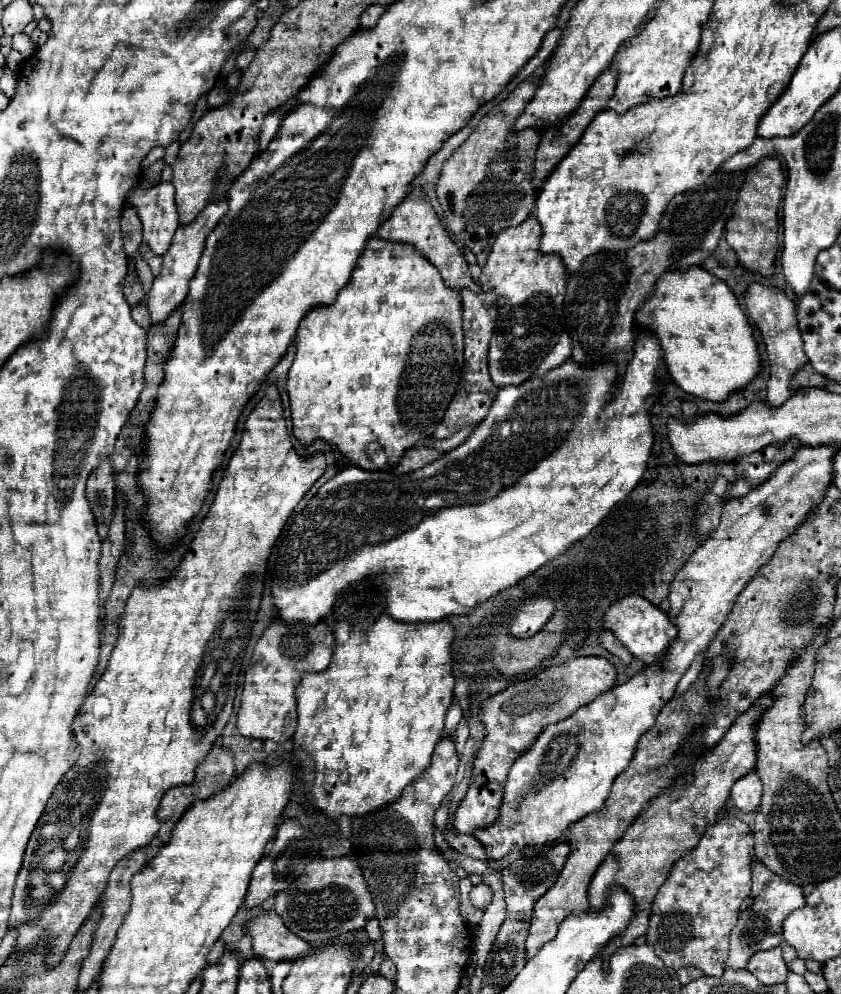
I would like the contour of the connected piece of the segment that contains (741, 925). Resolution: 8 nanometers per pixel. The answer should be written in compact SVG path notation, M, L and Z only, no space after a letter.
M757 857L751 863L751 875L753 875L751 877L751 881L753 881L751 905L749 905L749 909L743 911L743 915L739 917L737 925L731 931L729 959L725 963L725 967L731 967L731 969L745 969L745 963L753 953L781 945L783 921L787 919L787 915L791 911L805 905L805 895L803 895L801 885L793 885L791 881L777 877L777 873L769 873L769 869L765 869L765 865L761 865L761 861L757 861Z

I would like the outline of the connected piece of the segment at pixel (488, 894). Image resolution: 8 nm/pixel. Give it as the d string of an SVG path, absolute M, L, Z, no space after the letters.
M487 883L473 885L473 889L471 889L471 903L477 909L487 909L489 903L491 903L491 897L493 897L493 891L491 891L491 887Z

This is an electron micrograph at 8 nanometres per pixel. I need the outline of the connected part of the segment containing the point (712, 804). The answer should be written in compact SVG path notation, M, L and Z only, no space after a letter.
M761 695L749 711L745 711L741 717L737 717L737 721L731 725L731 729L729 729L729 731L725 733L725 737L719 741L719 745L715 745L713 749L709 749L709 755L695 765L695 771L693 771L693 773L695 773L695 781L693 781L691 785L681 787L681 789L661 791L661 793L657 795L657 799L653 799L653 801L649 803L649 807L641 813L641 817L637 817L637 821L627 829L625 837L621 837L621 841L617 841L617 845L611 849L609 857L599 865L599 869L597 869L597 873L595 873L593 881L591 881L591 887L589 887L589 903L591 903L593 909L599 909L599 907L605 905L605 893L607 893L607 889L609 889L611 885L621 885L621 887L627 889L627 891L633 895L633 899L635 899L635 919L633 919L633 923L627 927L627 931L625 931L621 937L615 937L615 939L611 939L611 941L607 943L607 949L603 949L603 953L605 953L603 961L607 961L607 957L609 957L617 947L621 947L621 945L631 945L639 935L645 935L645 931L647 931L647 927L649 927L653 897L655 897L657 889L663 885L663 881L665 881L665 877L667 877L667 873L669 873L669 867L671 867L687 849L691 849L691 847L697 845L697 841L699 841L697 837L703 835L705 827L709 827L709 825L715 823L715 817L717 817L717 813L721 811L721 807L725 805L733 783L735 783L739 777L747 775L747 773L755 767L755 757L757 757L757 755L755 755L755 741L753 741L753 727L755 727L753 723L759 721L757 717L761 717L761 709L767 709L769 703L771 703L771 699L765 697L765 695Z

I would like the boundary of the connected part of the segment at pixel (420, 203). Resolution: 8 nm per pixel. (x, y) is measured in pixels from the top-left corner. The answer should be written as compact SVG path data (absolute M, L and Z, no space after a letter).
M413 187L405 195L405 199L395 207L393 215L379 227L379 233L377 235L381 239L387 239L387 241L407 241L407 243L413 243L441 271L441 277L443 277L445 285L449 285L453 289L467 287L473 293L479 293L481 291L481 287L471 279L469 265L463 259L457 243L449 237L447 229L441 225L437 213L433 211L433 205L429 203L427 193L421 187Z

